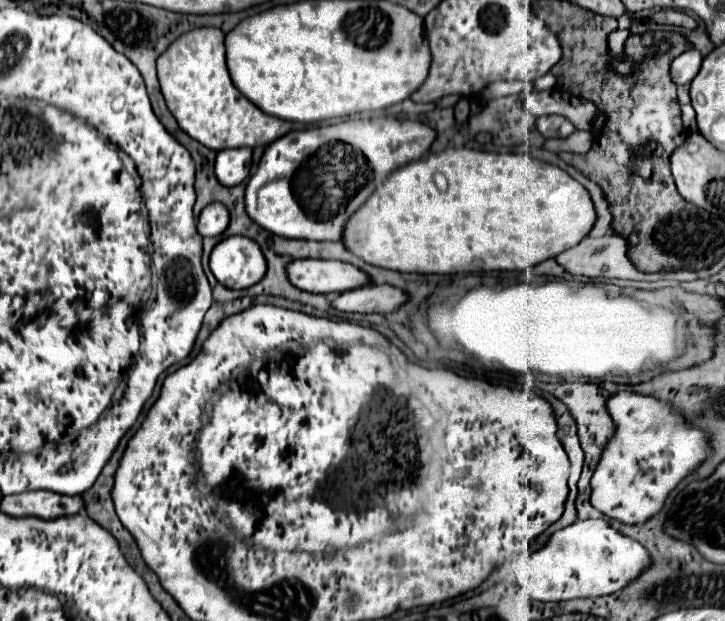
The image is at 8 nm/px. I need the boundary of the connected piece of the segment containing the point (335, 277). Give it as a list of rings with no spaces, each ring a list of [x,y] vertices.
[[[295,260],[287,270],[297,288],[315,294],[341,294],[371,282],[363,270],[339,260]]]

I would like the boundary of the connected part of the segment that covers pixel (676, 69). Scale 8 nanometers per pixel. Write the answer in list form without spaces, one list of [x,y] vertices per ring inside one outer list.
[[[691,48],[687,52],[683,52],[681,56],[677,56],[673,62],[671,62],[671,80],[679,86],[679,84],[689,84],[699,68],[701,68],[701,62],[703,62],[703,56]]]

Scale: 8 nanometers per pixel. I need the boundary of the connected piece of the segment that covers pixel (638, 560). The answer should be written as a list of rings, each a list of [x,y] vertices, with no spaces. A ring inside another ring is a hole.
[[[577,520],[575,524],[555,532],[547,546],[535,552],[535,600],[563,602],[575,598],[609,596],[629,586],[649,566],[649,552],[633,538],[613,530],[607,520]],[[549,562],[551,576],[541,574],[545,568],[549,568]]]

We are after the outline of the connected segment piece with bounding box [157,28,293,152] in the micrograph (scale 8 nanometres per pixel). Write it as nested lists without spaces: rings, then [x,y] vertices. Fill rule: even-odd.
[[[193,28],[157,58],[157,78],[179,128],[211,150],[265,146],[293,130],[291,122],[263,114],[231,82],[225,66],[225,34],[219,28]]]

